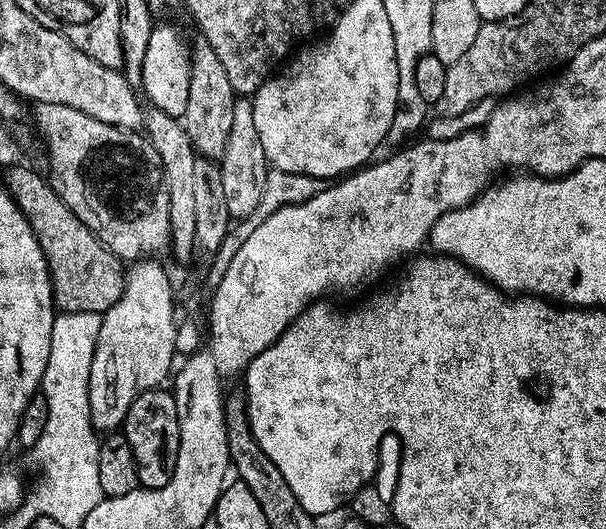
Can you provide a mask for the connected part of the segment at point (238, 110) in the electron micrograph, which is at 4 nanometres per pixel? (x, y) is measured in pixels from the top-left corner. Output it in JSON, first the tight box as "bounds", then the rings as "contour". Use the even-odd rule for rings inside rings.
{"bounds":[220,98,271,221],"contour":[[[250,98],[235,99],[232,110],[232,130],[228,133],[228,146],[220,161],[221,183],[224,185],[225,204],[231,221],[246,220],[260,206],[260,197],[264,194],[264,178],[268,178],[271,165],[264,154],[264,145],[256,131],[254,102]]]}

